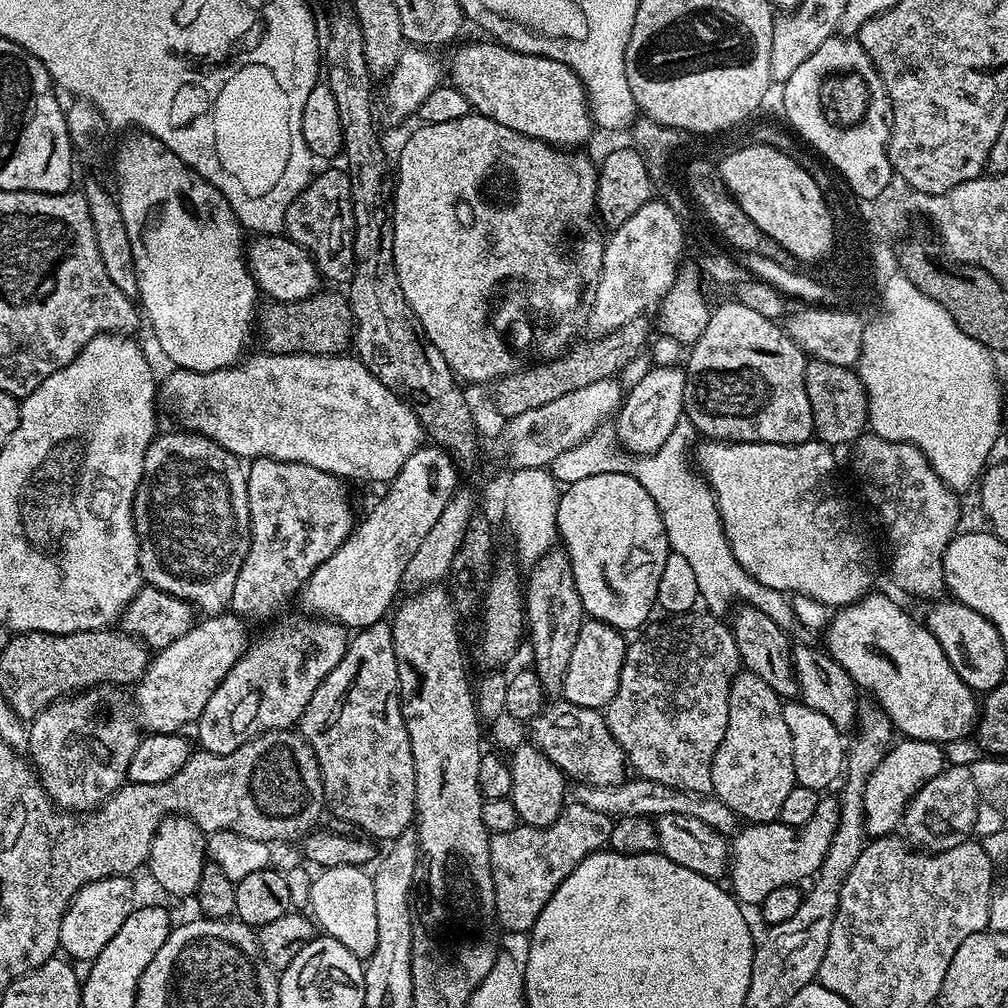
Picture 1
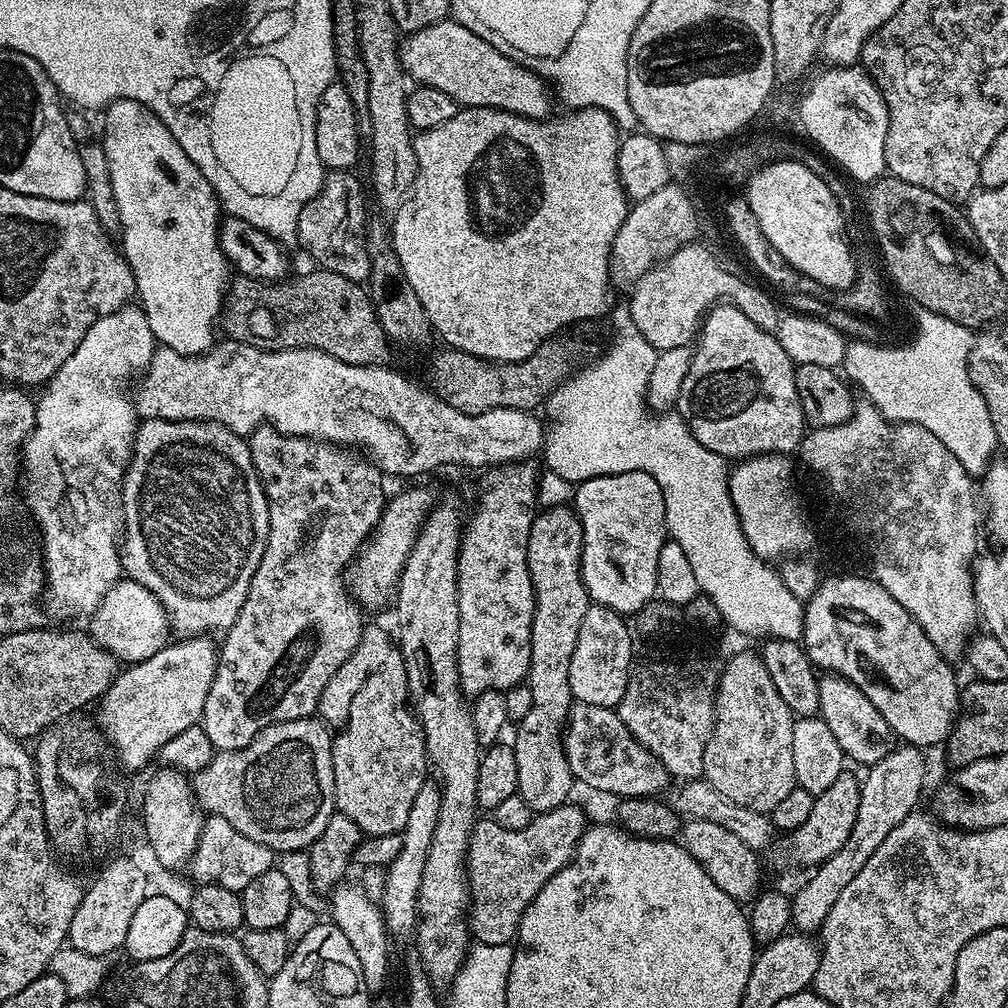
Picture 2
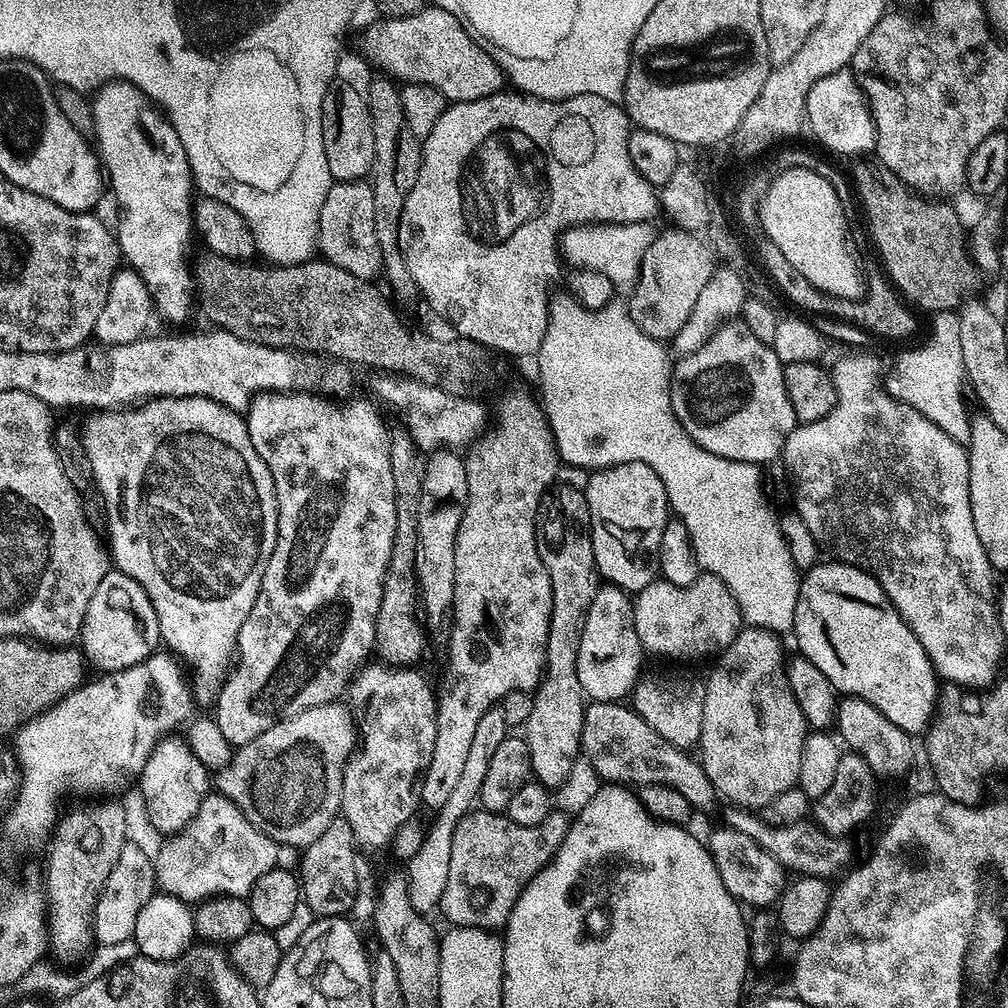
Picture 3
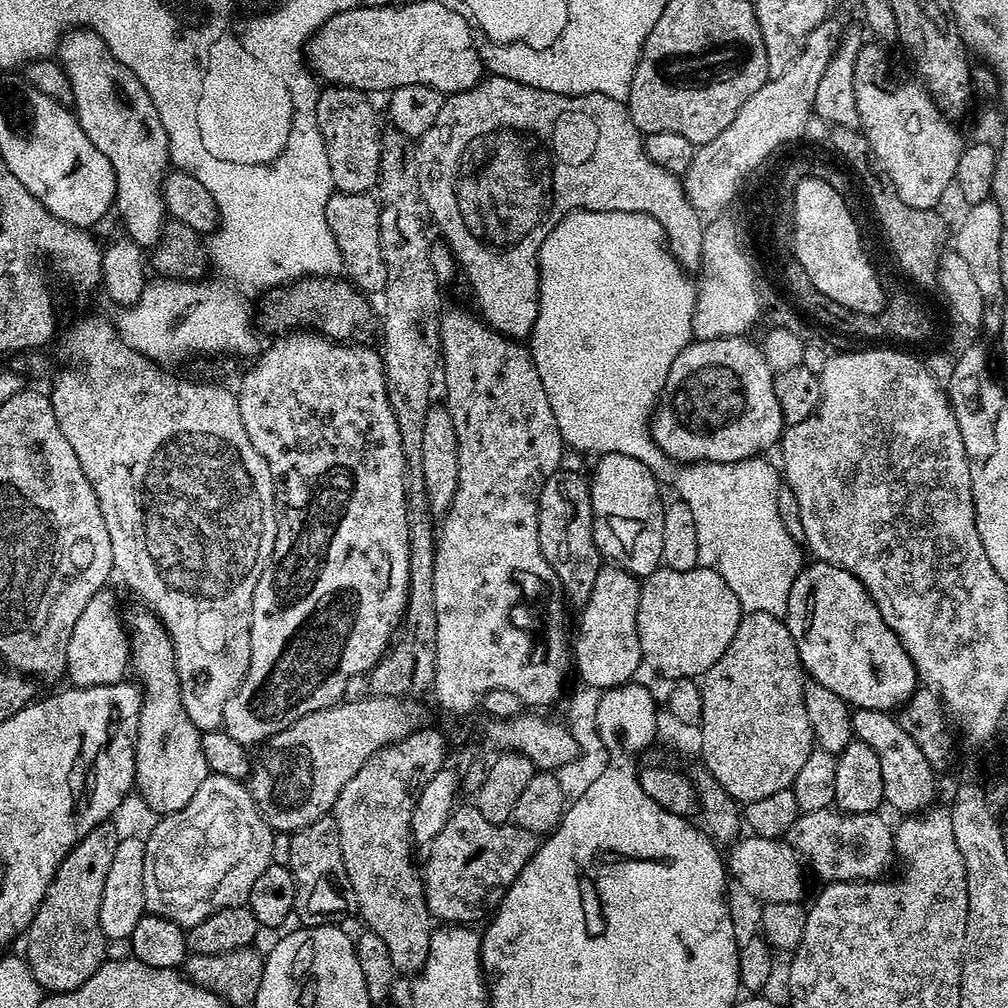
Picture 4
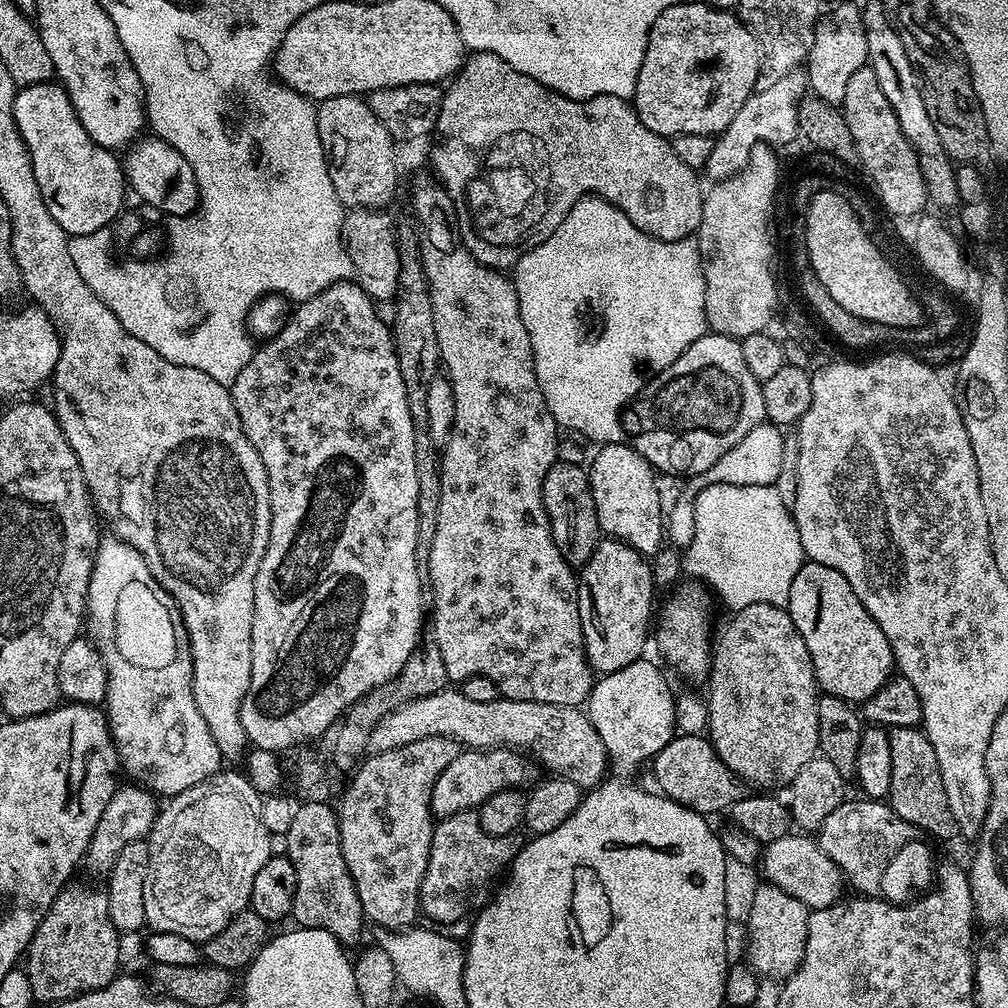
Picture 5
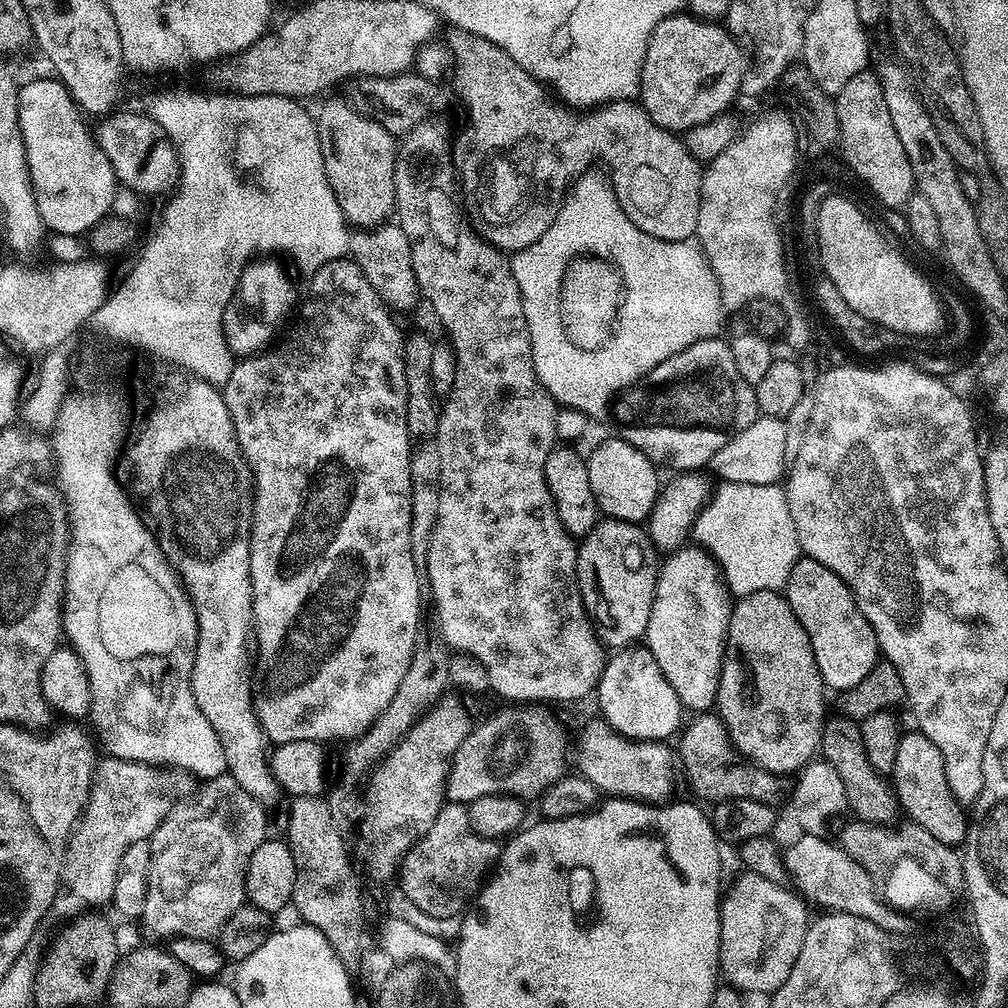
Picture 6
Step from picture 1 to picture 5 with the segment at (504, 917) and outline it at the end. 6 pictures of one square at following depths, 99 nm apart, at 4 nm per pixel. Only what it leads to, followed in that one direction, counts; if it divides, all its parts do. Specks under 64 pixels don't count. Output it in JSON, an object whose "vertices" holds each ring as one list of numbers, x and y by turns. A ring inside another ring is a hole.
{"vertices":[[475,811,459,812,439,821,432,829,430,854,426,862,426,872,420,883,421,913,437,920,432,922,440,925,452,924,463,916,471,917,483,908,490,899,494,885,507,873,512,866,512,859,520,853,520,838,516,834,486,834]]}

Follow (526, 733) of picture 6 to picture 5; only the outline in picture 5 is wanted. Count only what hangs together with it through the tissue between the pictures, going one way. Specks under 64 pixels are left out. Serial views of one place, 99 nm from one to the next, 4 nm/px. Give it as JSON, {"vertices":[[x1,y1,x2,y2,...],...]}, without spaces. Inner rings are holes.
{"vertices":[[515,748,457,751,454,762,450,762,450,766,446,766,442,774,438,774,438,782,434,782,433,817,437,821,442,821,459,812,479,809,480,804,486,802,486,798,490,798,490,794,498,794,506,788,523,789,524,784,528,783,531,785,537,779,536,772,538,773,537,765,523,751]]}

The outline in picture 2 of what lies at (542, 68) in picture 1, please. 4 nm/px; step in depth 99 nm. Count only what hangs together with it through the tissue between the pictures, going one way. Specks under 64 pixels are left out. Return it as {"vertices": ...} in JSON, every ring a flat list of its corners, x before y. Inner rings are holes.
{"vertices":[[445,18,436,24,426,26,417,32,409,32,400,42,400,65,409,77,416,79,417,85,434,90,442,90,442,94,450,94,457,105,469,108,501,108,531,120,543,120,553,111,554,96,549,85,536,72,531,72,518,62,506,58,490,42,478,38,466,26,462,26,454,18]]}

